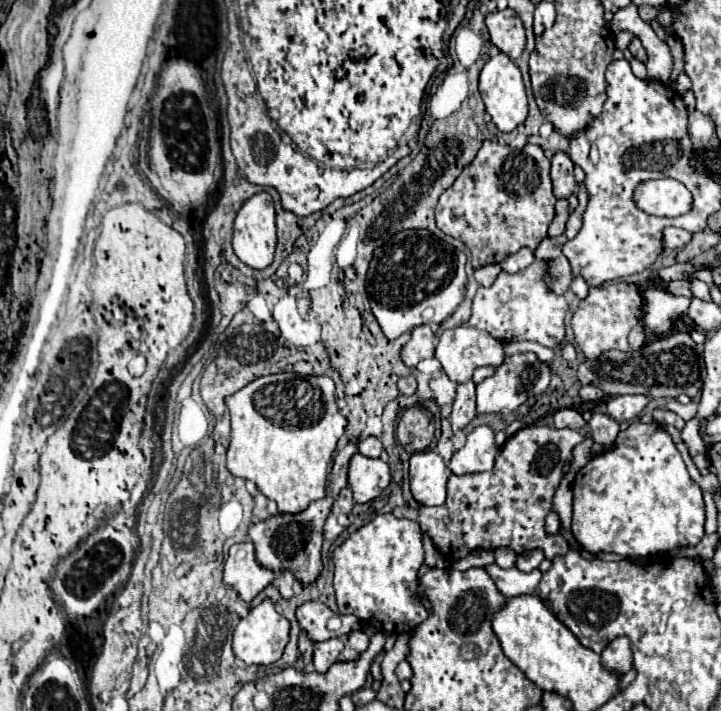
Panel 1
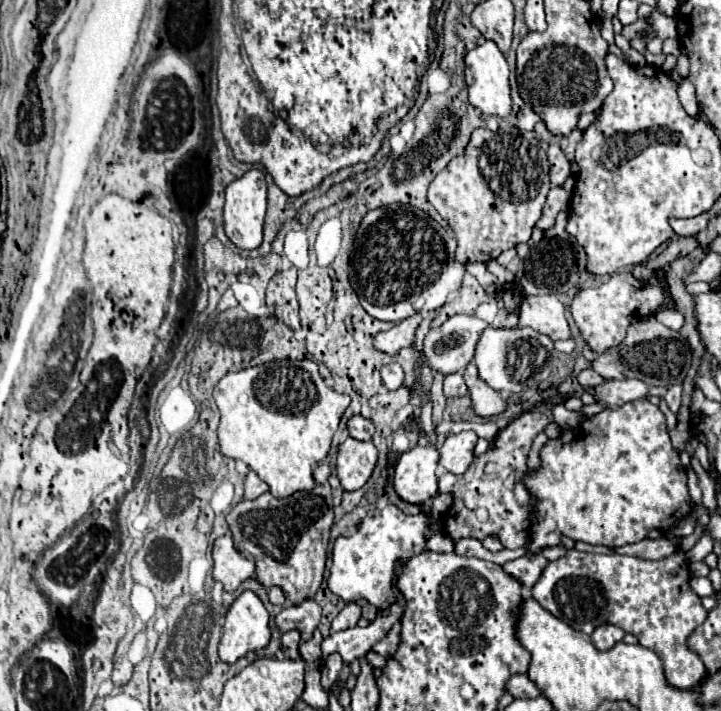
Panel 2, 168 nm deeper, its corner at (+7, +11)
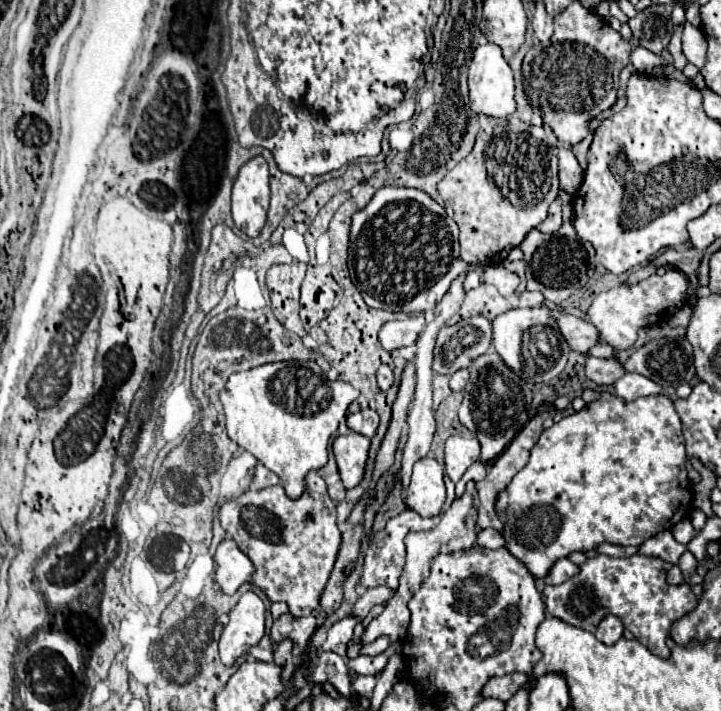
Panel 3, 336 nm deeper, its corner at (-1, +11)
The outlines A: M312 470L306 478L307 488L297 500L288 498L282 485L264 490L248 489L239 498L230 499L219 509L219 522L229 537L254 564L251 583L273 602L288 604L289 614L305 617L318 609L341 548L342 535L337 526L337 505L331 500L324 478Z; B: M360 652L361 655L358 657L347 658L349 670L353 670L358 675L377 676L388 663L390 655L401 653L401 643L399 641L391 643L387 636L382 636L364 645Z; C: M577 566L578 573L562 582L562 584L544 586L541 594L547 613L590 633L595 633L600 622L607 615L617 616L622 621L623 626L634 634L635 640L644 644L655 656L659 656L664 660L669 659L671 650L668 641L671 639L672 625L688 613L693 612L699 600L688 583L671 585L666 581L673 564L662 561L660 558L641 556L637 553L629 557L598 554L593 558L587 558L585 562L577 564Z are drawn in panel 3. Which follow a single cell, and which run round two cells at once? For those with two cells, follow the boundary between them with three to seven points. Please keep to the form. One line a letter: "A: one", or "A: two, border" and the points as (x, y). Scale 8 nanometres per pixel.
A: one
B: two, border (390, 642), (388, 647), (378, 655), (361, 655)
C: one

